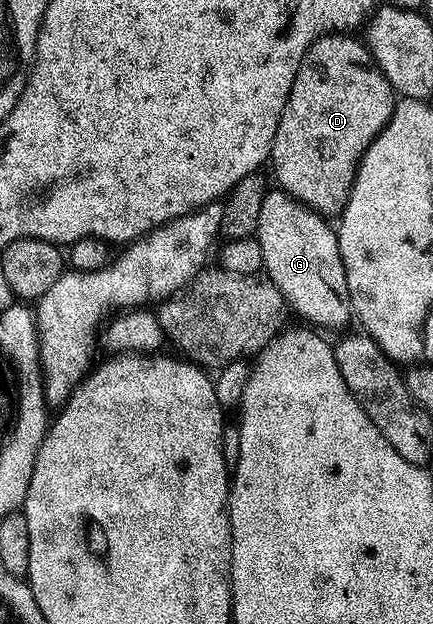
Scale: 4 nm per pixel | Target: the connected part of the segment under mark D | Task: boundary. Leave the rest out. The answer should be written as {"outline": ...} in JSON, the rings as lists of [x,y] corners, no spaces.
{"outline":[[[346,33],[320,35],[307,49],[270,146],[268,163],[274,166],[277,186],[323,217],[341,216],[358,172],[358,162],[364,157],[368,145],[372,145],[374,138],[386,127],[396,102],[394,88],[376,65],[365,42],[350,37]]]}

